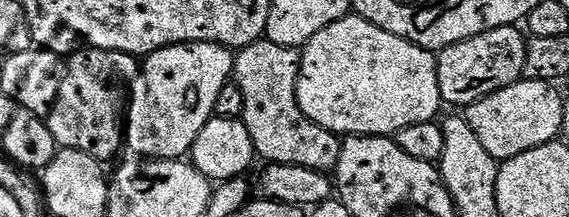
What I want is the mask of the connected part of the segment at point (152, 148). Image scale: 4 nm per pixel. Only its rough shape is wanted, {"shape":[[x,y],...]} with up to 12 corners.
{"shape":[[219,43],[145,60],[152,129],[124,139],[138,157],[177,159],[233,78]]}

